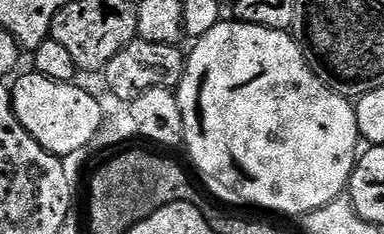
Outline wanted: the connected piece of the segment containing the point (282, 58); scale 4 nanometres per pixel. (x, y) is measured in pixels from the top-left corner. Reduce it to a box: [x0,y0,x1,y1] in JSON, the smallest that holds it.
[176,19,359,215]

